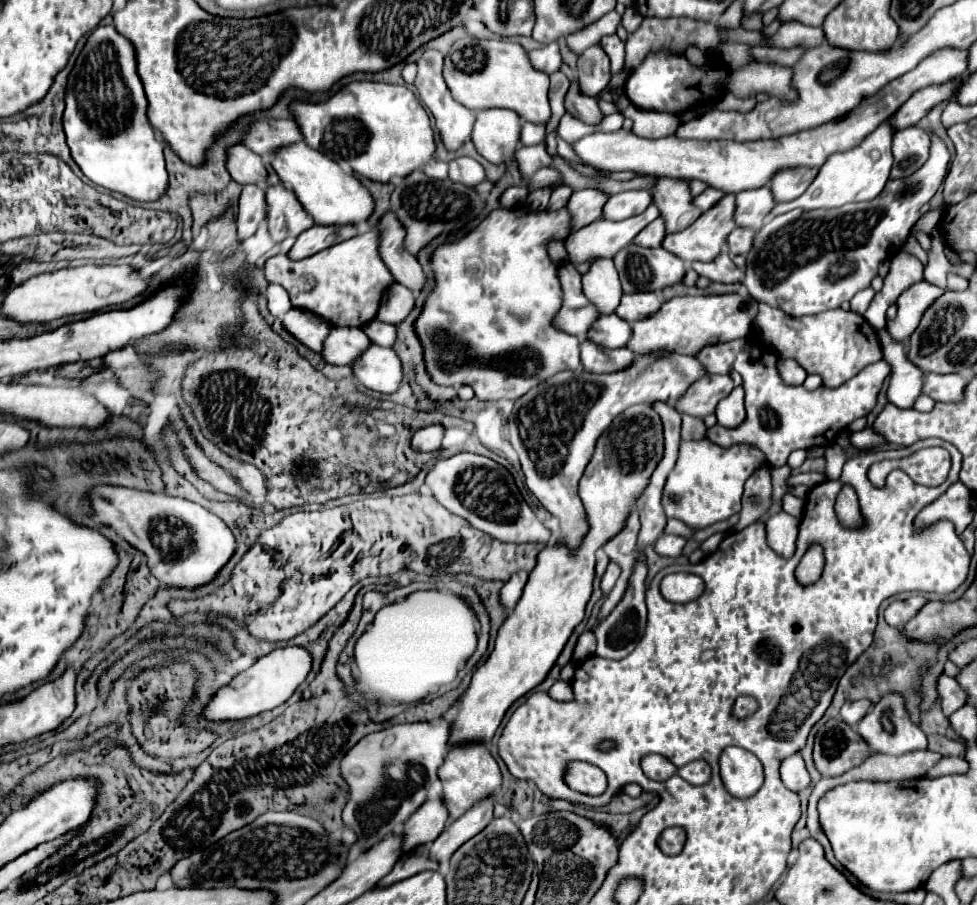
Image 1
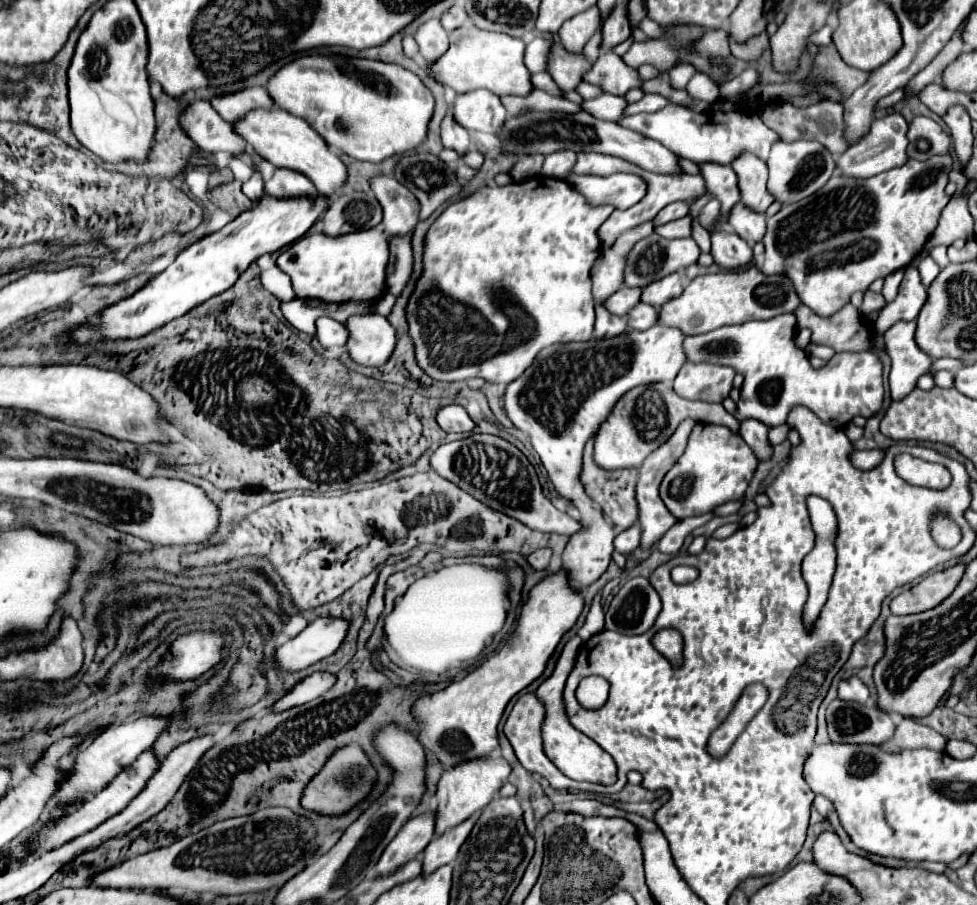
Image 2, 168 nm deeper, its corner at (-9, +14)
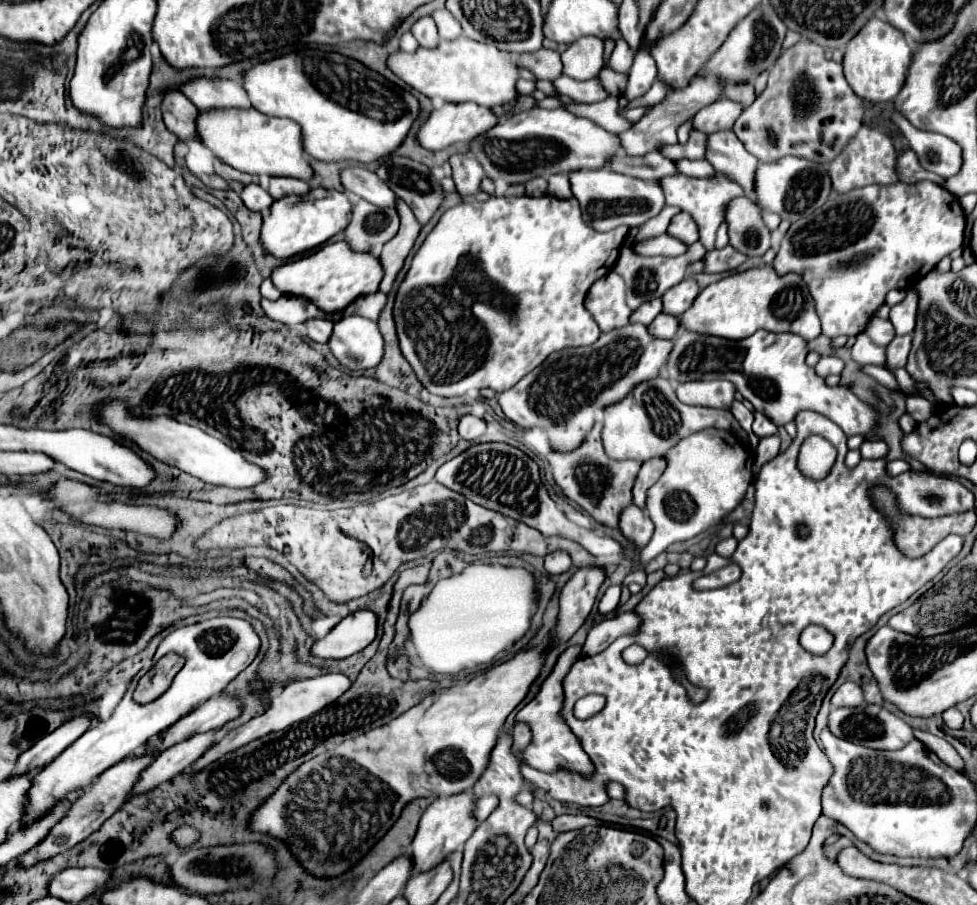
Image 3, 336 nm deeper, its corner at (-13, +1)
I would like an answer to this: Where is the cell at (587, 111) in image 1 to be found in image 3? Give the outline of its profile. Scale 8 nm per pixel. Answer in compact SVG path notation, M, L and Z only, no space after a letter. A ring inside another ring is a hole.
M538 49L534 53L524 53L524 55L518 55L516 59L518 67L526 67L530 69L536 79L548 79L548 81L554 81L562 75L562 61L560 61L560 55L552 49Z

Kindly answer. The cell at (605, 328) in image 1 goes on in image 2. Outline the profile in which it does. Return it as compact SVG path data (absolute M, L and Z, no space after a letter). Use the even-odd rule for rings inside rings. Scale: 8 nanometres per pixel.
M640 302L638 306L634 306L634 310L630 310L628 322L632 324L632 330L648 330L658 322L658 312L652 306Z

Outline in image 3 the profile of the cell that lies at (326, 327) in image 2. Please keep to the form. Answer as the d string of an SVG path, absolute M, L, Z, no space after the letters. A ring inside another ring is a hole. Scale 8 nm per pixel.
M308 319L306 321L306 335L316 343L328 343L332 333L330 319Z

